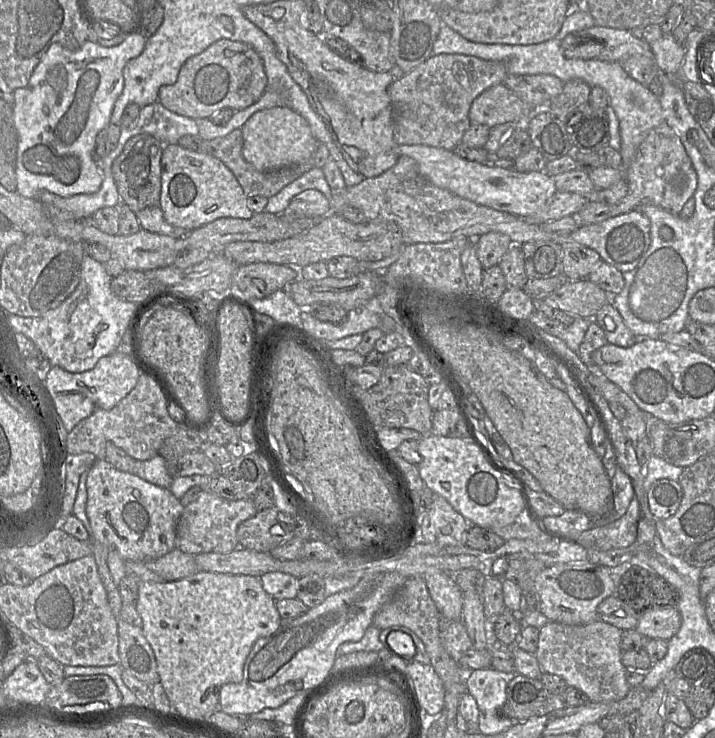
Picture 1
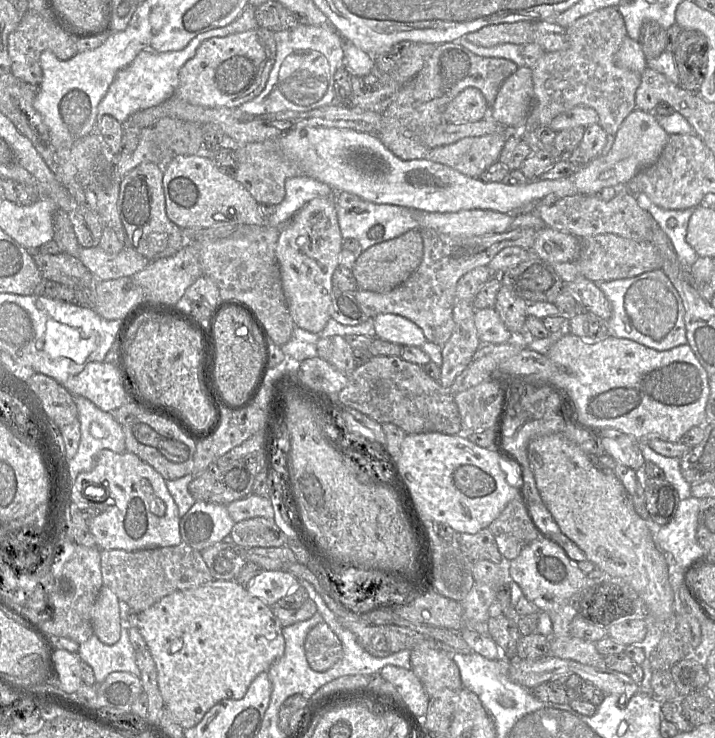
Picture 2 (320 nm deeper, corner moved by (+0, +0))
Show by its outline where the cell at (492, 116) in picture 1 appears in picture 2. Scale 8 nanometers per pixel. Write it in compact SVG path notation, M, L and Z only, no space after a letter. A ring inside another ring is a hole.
M467 87L461 91L444 109L443 122L473 123L484 119L490 108L480 90Z

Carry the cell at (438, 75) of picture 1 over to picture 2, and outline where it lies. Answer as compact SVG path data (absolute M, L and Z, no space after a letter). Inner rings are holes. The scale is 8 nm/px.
M446 42L436 45L434 51L425 61L421 70L409 81L403 84L387 108L382 112L381 129L377 136L381 142L402 160L427 159L429 148L423 145L419 138L423 133L443 122L443 112L446 106L467 87L477 88L483 94L489 108L492 107L502 83L517 70L517 65L504 58L477 56L461 46L458 42Z

